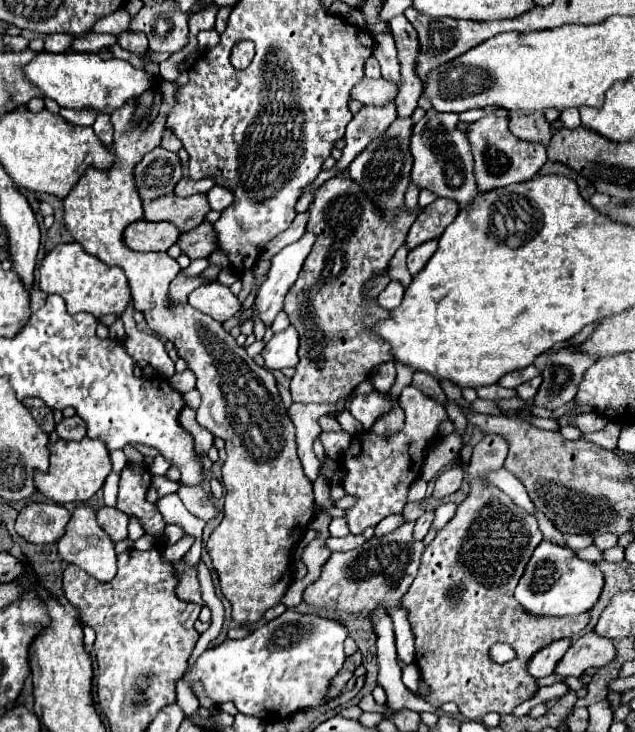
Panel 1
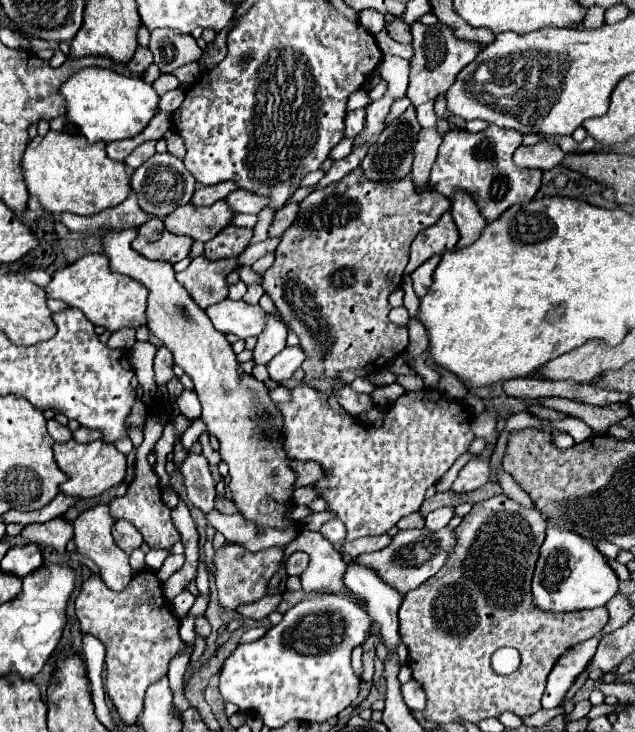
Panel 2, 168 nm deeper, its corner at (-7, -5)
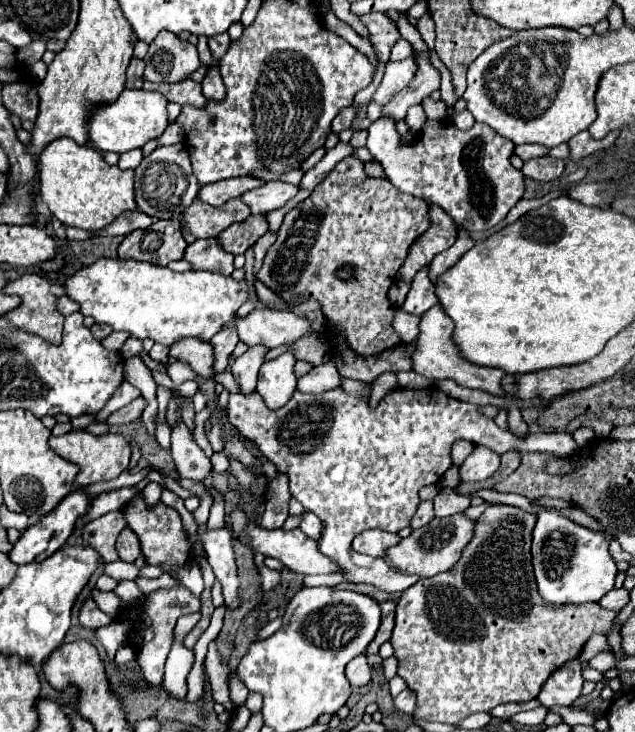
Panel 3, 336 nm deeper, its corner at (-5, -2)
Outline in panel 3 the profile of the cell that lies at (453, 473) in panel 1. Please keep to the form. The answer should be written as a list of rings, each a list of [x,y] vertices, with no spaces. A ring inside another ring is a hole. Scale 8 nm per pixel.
[[[476,447],[466,461],[460,465],[460,479],[462,481],[486,481],[498,471],[500,465],[500,455],[494,453],[488,447]]]

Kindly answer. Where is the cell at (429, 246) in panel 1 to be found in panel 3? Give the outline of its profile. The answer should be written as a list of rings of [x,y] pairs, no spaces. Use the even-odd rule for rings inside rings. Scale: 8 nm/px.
[[[426,265],[412,279],[410,293],[406,295],[406,301],[402,305],[404,311],[408,311],[412,315],[422,315],[422,313],[426,313],[430,307],[434,307],[438,303],[436,295],[434,295],[434,285],[432,285],[428,273],[430,273],[430,267]]]

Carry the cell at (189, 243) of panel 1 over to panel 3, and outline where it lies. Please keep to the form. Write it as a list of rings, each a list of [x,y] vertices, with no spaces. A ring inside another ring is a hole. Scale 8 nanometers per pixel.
[[[250,215],[242,223],[232,223],[224,229],[216,239],[224,251],[242,255],[248,247],[252,247],[264,233],[268,231],[268,221],[260,215]]]

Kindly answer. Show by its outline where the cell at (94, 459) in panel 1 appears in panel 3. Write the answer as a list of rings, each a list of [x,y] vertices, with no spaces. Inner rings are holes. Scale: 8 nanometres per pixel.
[[[70,431],[62,437],[50,437],[50,447],[66,461],[80,467],[76,475],[76,485],[84,487],[98,481],[110,481],[116,479],[122,471],[128,469],[130,461],[130,445],[124,441],[122,435],[92,435],[88,431]]]

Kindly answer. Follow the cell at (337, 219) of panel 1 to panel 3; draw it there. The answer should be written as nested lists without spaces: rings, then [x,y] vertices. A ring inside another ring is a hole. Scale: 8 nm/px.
[[[346,157],[324,177],[324,181],[316,187],[316,191],[312,191],[308,199],[304,199],[286,213],[284,223],[278,231],[278,239],[268,249],[264,265],[256,273],[256,279],[260,279],[266,287],[278,293],[286,303],[302,303],[308,299],[316,299],[328,323],[334,327],[334,331],[338,329],[340,337],[346,337],[350,349],[354,349],[356,355],[376,355],[378,337],[386,337],[386,349],[402,343],[398,333],[392,329],[394,307],[388,301],[388,289],[398,279],[398,269],[402,267],[410,245],[428,227],[430,203],[400,193],[392,185],[392,181],[388,181],[388,177],[368,177],[360,159]]]

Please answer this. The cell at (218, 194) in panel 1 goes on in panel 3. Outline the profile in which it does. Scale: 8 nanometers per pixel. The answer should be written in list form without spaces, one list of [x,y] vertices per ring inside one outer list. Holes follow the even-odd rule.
[[[270,181],[258,189],[244,193],[240,199],[250,207],[252,215],[260,215],[260,213],[268,213],[278,207],[284,207],[298,193],[298,189],[300,187],[292,185],[292,183]]]

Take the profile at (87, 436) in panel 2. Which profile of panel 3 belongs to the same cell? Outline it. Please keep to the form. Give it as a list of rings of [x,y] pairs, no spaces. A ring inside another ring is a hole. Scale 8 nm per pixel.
[[[138,397],[138,399],[134,399],[130,405],[126,405],[126,407],[122,407],[122,409],[118,409],[118,411],[114,411],[104,423],[106,425],[124,425],[124,423],[132,423],[132,421],[136,421],[138,417],[140,417],[140,413],[144,411],[144,405],[146,405],[146,401],[142,399],[142,397]]]

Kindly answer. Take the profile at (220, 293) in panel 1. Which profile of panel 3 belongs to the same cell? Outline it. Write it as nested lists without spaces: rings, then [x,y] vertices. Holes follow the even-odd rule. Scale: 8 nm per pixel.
[[[266,307],[252,309],[246,317],[232,317],[224,329],[234,327],[240,335],[240,341],[246,345],[266,345],[270,349],[294,343],[310,331],[310,323],[302,317],[296,317],[290,311],[276,311]]]

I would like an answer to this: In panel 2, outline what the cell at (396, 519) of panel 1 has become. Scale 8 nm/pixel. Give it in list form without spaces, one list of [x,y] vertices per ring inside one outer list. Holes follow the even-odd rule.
[[[420,512],[408,514],[408,516],[404,516],[404,518],[398,522],[398,528],[400,528],[400,530],[410,530],[410,528],[424,528],[424,516],[422,516]]]

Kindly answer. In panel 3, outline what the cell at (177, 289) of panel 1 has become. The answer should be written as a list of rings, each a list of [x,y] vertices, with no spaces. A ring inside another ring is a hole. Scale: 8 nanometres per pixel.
[[[198,239],[192,245],[186,247],[184,259],[192,265],[194,271],[206,269],[206,271],[220,271],[224,267],[226,275],[232,275],[234,271],[234,255],[226,253],[216,239]]]

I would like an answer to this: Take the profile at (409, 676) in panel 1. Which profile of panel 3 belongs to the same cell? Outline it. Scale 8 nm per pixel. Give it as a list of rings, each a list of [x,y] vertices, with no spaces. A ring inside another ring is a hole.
[[[404,689],[402,693],[398,693],[398,695],[394,697],[394,705],[396,705],[400,711],[404,711],[404,713],[412,713],[412,711],[414,711],[414,705],[416,705],[416,695],[414,695],[414,691]]]

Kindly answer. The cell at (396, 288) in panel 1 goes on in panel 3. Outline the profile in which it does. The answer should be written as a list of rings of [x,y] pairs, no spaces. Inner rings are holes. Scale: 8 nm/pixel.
[[[396,309],[392,325],[394,325],[396,333],[402,337],[402,343],[410,343],[410,341],[414,341],[418,337],[420,317],[412,315],[412,313],[404,313],[402,309]]]

